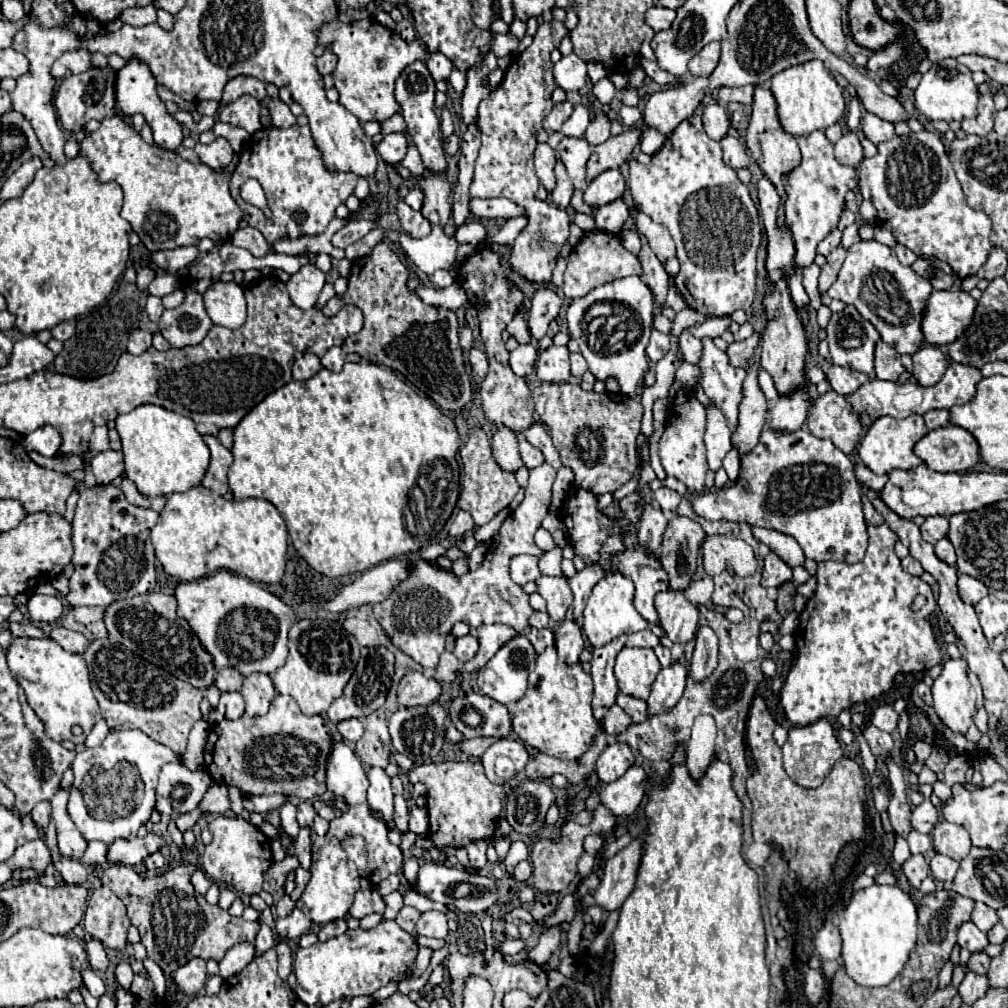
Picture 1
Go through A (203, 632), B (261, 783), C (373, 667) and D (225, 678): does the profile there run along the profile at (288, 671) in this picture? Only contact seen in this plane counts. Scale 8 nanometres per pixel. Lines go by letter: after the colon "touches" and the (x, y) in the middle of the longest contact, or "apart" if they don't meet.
A: touches (287, 648)
B: touches (298, 705)
C: touches (342, 690)
D: apart

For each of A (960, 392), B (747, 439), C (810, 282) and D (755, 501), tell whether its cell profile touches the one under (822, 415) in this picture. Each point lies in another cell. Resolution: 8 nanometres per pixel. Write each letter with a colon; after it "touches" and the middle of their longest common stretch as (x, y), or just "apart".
A: touches (851, 406)
B: apart
C: apart
D: touches (826, 439)

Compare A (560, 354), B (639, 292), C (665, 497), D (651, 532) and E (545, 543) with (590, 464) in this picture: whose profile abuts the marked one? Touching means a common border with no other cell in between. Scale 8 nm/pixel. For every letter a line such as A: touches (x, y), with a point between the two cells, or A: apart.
A: touches (556, 382)
B: touches (627, 395)
C: apart
D: apart
E: apart

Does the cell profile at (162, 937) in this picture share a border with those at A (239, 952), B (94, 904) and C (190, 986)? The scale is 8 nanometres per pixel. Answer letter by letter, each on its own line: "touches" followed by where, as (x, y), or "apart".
A: touches (234, 945)
B: touches (121, 900)
C: touches (188, 961)

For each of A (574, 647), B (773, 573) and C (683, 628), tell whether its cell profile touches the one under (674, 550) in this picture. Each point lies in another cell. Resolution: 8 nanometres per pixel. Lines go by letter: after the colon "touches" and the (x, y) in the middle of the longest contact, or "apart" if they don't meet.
A: apart
B: apart
C: touches (676, 589)

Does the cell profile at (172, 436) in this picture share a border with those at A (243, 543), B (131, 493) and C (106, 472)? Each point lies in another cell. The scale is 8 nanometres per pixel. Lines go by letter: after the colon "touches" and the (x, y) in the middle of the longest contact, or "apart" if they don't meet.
A: touches (183, 491)
B: touches (139, 491)
C: touches (123, 462)

